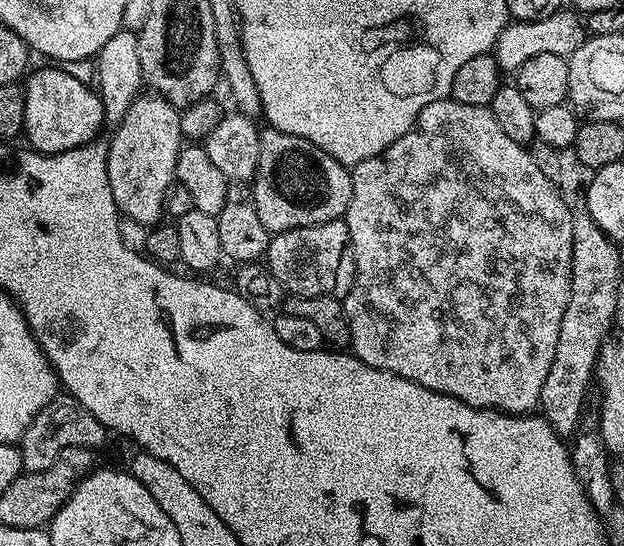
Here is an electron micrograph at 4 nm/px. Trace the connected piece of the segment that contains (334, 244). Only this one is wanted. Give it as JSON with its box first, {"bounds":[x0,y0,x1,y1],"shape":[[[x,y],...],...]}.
{"bounds":[265,219,355,298],"shape":[[[346,219],[274,233],[267,247],[265,263],[273,278],[277,278],[284,290],[295,298],[342,298],[355,284],[355,259]]]}

